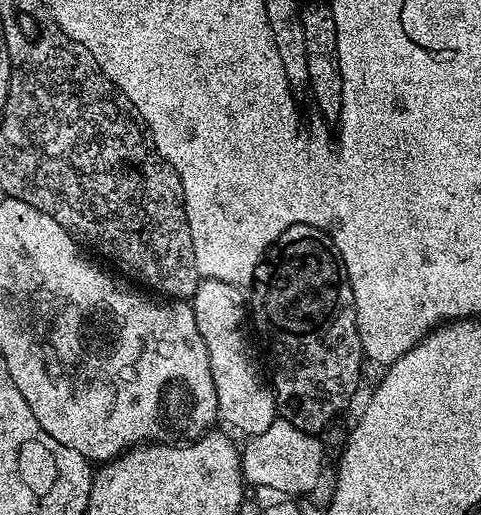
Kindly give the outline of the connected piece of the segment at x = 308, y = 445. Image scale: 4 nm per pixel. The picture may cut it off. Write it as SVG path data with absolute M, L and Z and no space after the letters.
M275 417L264 433L251 435L245 440L246 448L243 446L240 451L243 480L265 487L270 493L274 489L292 490L300 497L317 492L318 482L322 479L322 441L317 435L296 429L289 418Z

